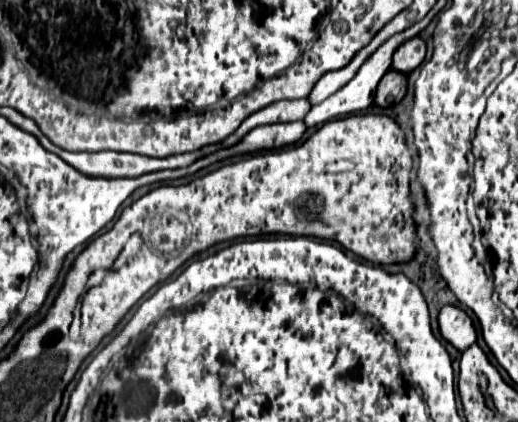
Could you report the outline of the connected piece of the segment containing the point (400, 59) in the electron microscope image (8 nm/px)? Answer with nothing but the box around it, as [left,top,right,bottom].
[393,36,427,74]

